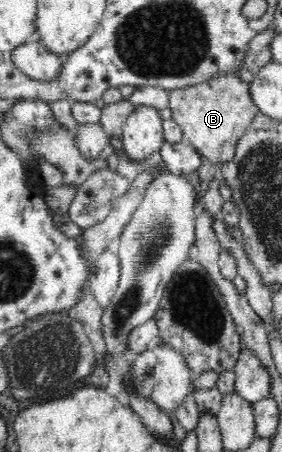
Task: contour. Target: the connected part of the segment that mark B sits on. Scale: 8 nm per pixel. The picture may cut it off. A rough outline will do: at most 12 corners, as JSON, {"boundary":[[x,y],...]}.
{"boundary":[[247,77],[168,92],[172,118],[219,168],[259,110]]}

